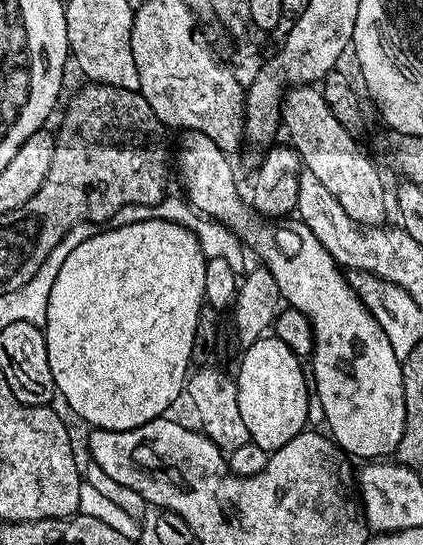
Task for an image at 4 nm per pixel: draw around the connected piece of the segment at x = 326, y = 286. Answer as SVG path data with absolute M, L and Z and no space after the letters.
M182 131L180 136L177 148L175 144L175 172L176 175L177 172L181 175L181 184L185 187L184 199L202 216L216 220L237 235L242 245L261 259L258 261L269 271L271 278L275 278L275 286L279 286L282 301L288 307L301 311L313 328L311 384L319 394L319 402L323 402L325 424L333 443L350 457L362 456L362 461L365 462L392 457L399 446L399 438L403 438L405 399L401 361L395 358L395 350L391 350L391 342L387 334L383 334L383 326L379 326L377 319L366 310L346 273L338 267L331 254L323 250L319 238L315 238L315 234L311 234L305 224L277 222L274 223L277 224L274 228L261 228L262 217L250 210L250 201L241 197L241 192L233 181L233 168L229 165L230 157L227 153L219 150L219 146L215 146L207 134Z

